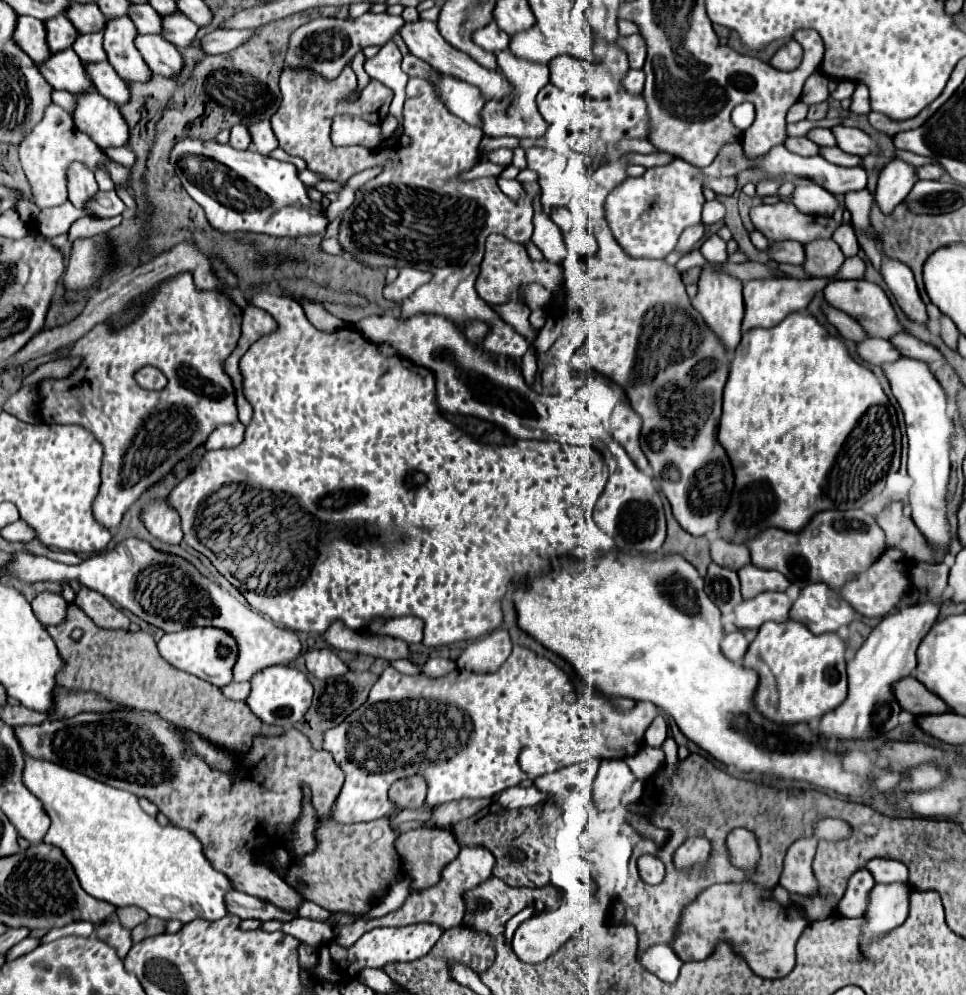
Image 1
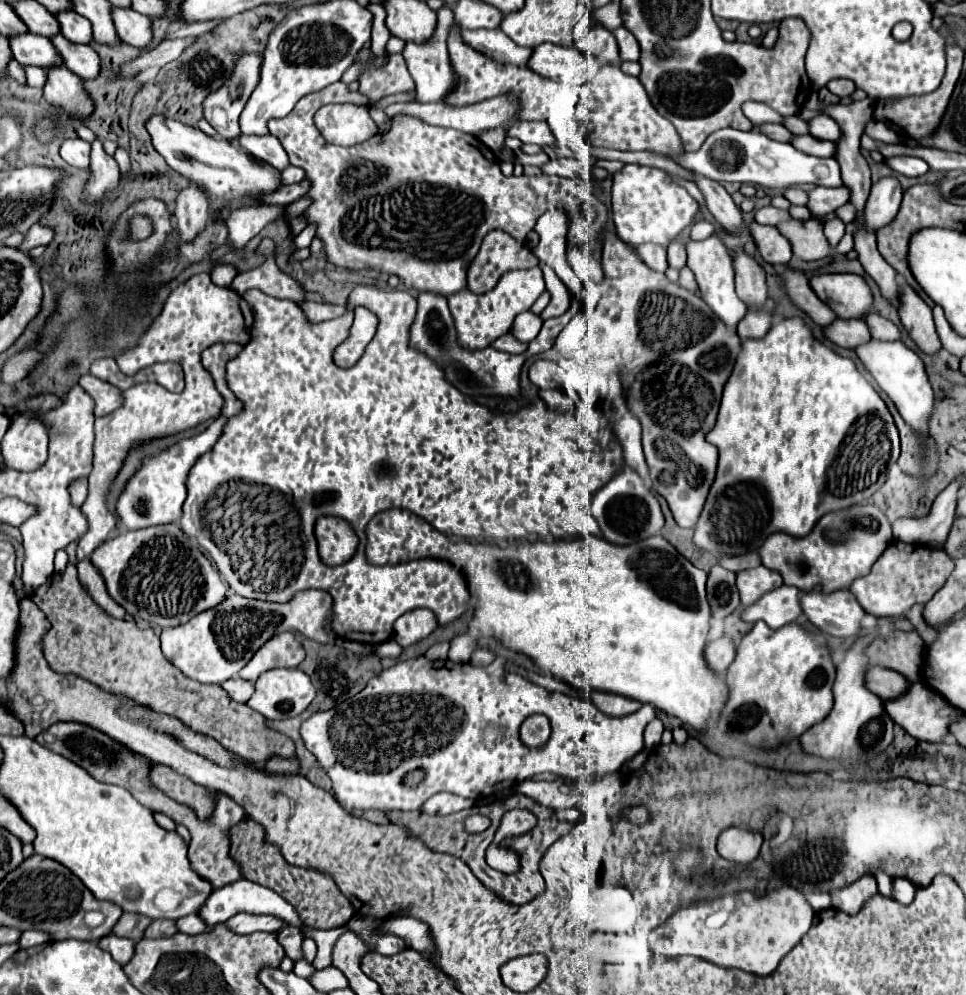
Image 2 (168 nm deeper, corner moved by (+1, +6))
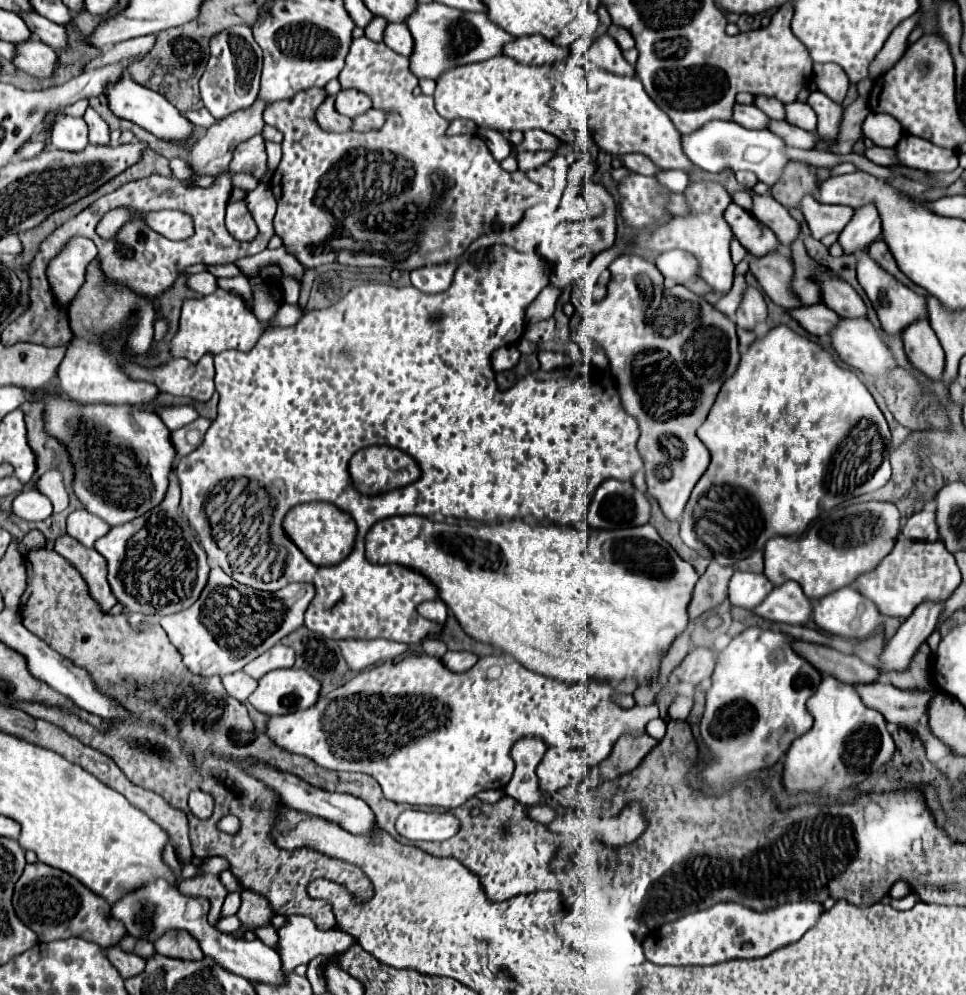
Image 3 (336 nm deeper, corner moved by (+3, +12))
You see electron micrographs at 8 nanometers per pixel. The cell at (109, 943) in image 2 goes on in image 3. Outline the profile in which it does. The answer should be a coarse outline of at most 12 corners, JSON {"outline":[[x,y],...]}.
{"outline":[[119,945],[105,949],[107,959],[121,977],[133,977],[145,967],[145,959],[125,953]]}

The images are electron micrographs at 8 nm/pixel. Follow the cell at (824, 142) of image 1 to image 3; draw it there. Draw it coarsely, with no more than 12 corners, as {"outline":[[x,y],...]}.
{"outline":[[755,97],[755,105],[771,119],[785,119],[785,105],[777,99]]}

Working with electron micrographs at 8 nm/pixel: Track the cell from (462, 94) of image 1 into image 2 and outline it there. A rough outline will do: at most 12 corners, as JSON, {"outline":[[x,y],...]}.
{"outline":[[451,9],[437,11],[425,43],[403,57],[421,103],[441,101],[457,83],[449,63]]}

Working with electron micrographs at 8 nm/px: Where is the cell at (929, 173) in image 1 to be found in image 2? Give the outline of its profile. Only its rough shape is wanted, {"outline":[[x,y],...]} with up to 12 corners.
{"outline":[[897,155],[883,161],[889,169],[919,177],[929,171],[919,157]]}

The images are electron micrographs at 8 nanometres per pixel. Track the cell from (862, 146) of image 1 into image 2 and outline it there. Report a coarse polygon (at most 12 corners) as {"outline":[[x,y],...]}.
{"outline":[[827,115],[807,121],[811,135],[833,143],[839,139],[839,125]]}

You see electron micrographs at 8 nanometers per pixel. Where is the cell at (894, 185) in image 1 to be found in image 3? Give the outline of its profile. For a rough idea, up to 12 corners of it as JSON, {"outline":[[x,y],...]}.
{"outline":[[873,203],[841,231],[845,253],[865,251],[881,233]]}

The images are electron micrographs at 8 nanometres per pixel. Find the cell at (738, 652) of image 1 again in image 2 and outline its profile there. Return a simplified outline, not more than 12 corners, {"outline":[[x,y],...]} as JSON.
{"outline":[[729,637],[705,647],[705,661],[719,675],[735,659],[735,643]]}

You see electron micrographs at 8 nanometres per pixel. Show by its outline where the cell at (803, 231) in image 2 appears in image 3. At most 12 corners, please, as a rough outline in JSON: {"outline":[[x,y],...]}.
{"outline":[[755,195],[751,213],[789,247],[799,221],[771,195]]}

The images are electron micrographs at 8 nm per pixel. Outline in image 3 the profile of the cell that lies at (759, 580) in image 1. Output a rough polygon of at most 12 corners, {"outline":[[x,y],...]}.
{"outline":[[735,571],[731,605],[759,605],[773,583],[763,573]]}

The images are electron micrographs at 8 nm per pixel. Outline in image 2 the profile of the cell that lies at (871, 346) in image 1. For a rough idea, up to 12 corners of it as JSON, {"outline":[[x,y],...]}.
{"outline":[[835,319],[823,327],[831,343],[853,349],[871,339],[867,323]]}

